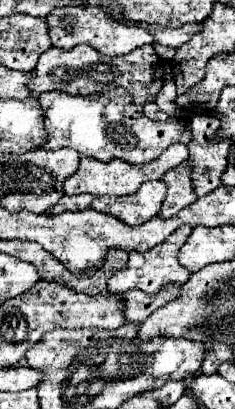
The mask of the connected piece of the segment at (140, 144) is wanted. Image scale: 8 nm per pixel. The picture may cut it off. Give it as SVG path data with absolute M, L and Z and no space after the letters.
M123 88L86 96L45 92L39 96L39 104L45 114L45 128L49 134L43 150L73 148L81 156L97 158L101 162L119 158L141 166L161 156L161 152L165 152L171 144L187 144L191 140L187 120L169 118L167 122L153 122L135 110L133 98Z

